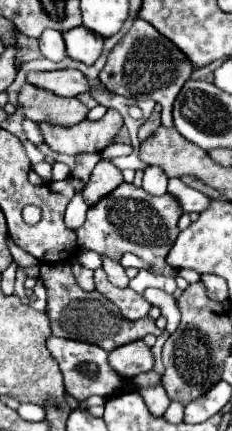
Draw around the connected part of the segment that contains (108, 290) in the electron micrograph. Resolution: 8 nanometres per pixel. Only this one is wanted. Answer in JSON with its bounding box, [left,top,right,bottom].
[95,269,151,321]

